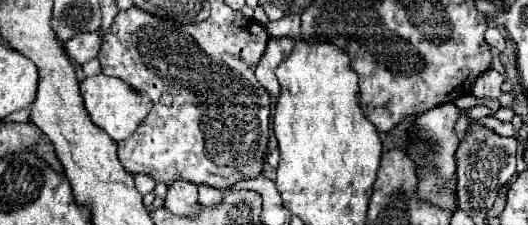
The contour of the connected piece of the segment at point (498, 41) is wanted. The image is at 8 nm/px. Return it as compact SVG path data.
M488 28L486 30L486 42L496 48L496 50L504 50L504 36L498 32L498 28Z

